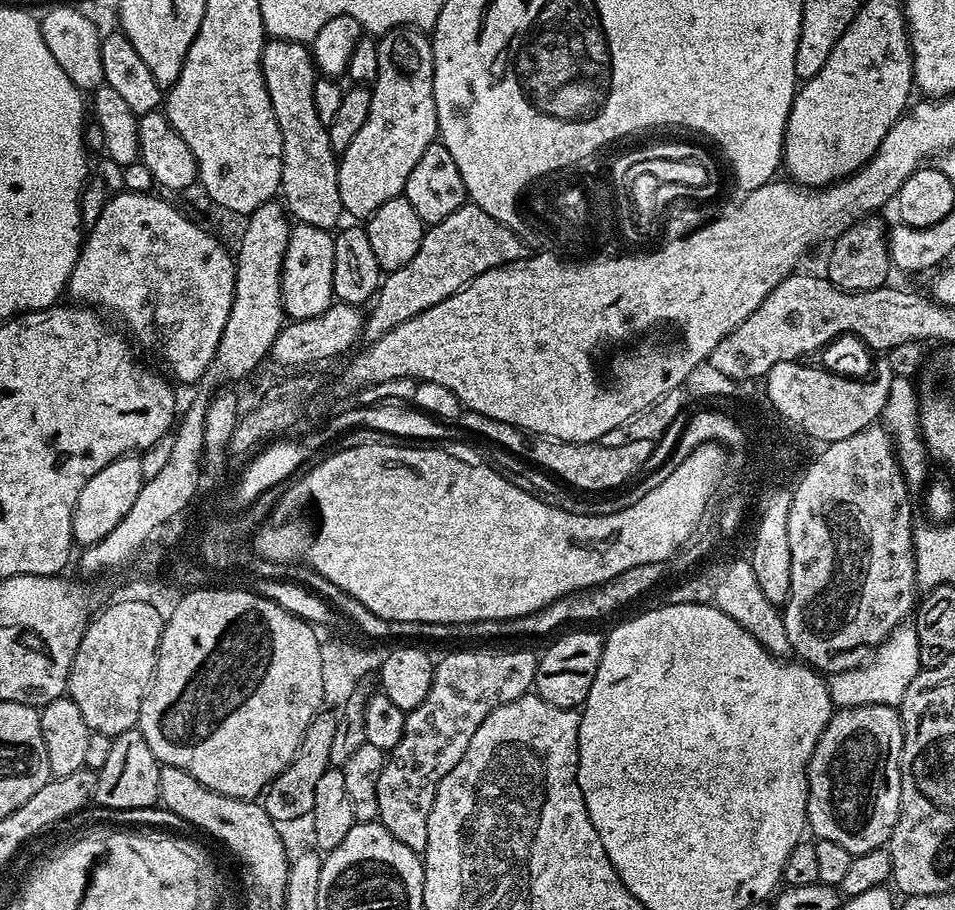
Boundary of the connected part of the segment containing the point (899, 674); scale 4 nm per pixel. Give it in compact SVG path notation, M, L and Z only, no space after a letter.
M901 626L888 633L888 639L875 649L876 657L868 665L857 666L849 671L833 675L827 681L828 694L837 705L855 702L860 706L882 704L885 706L899 705L904 696L906 686L921 671L920 643L916 637L916 629L912 626Z

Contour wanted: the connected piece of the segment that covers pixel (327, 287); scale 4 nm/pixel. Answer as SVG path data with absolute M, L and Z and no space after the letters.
M297 223L289 231L288 245L282 270L284 311L292 320L305 320L322 314L334 303L334 246L333 233L318 226Z

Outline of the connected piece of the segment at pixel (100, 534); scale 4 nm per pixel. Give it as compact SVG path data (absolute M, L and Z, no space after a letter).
M136 454L120 456L107 464L98 474L94 474L94 478L90 478L90 482L82 486L76 509L72 511L73 541L80 546L91 546L106 538L106 534L110 534L110 530L114 530L114 526L118 526L118 522L126 518L144 483L140 456Z

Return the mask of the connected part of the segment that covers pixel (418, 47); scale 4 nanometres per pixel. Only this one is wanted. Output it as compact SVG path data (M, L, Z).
M393 28L391 32L379 37L378 74L370 85L372 98L370 114L366 118L366 126L354 134L354 142L339 153L337 166L338 187L344 212L348 216L367 218L386 202L401 195L406 186L406 178L422 154L437 139L438 114L434 106L434 54L431 39L423 31L414 28Z

